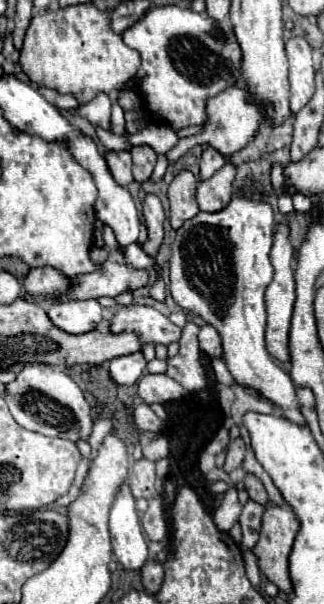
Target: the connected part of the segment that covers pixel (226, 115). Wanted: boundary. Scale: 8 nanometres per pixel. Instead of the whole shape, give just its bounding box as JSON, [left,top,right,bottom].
[165,87,263,165]

